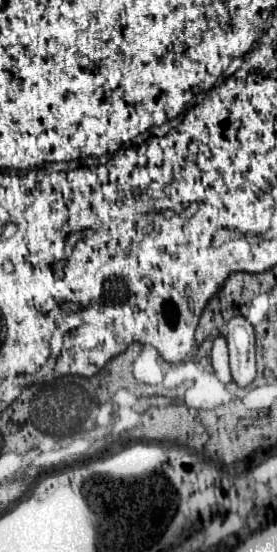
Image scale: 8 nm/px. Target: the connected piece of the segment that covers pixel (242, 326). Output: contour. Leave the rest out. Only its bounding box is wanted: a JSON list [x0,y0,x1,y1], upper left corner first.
[227,316,255,388]

